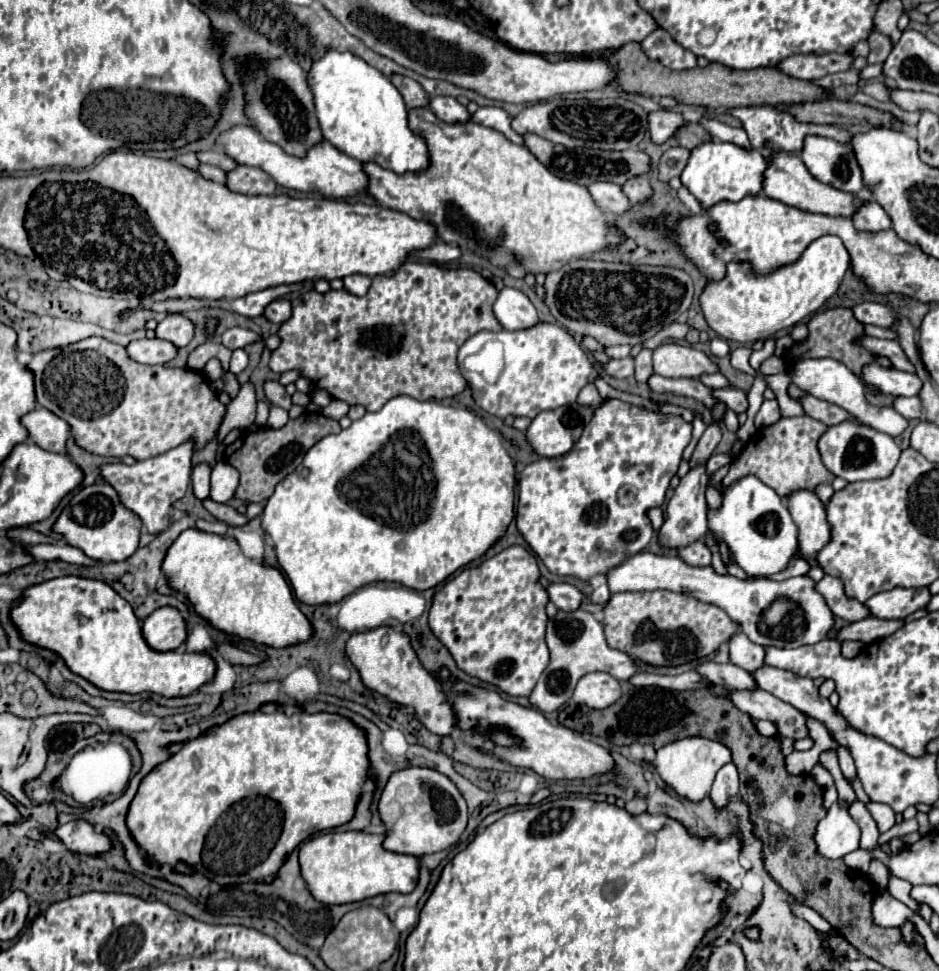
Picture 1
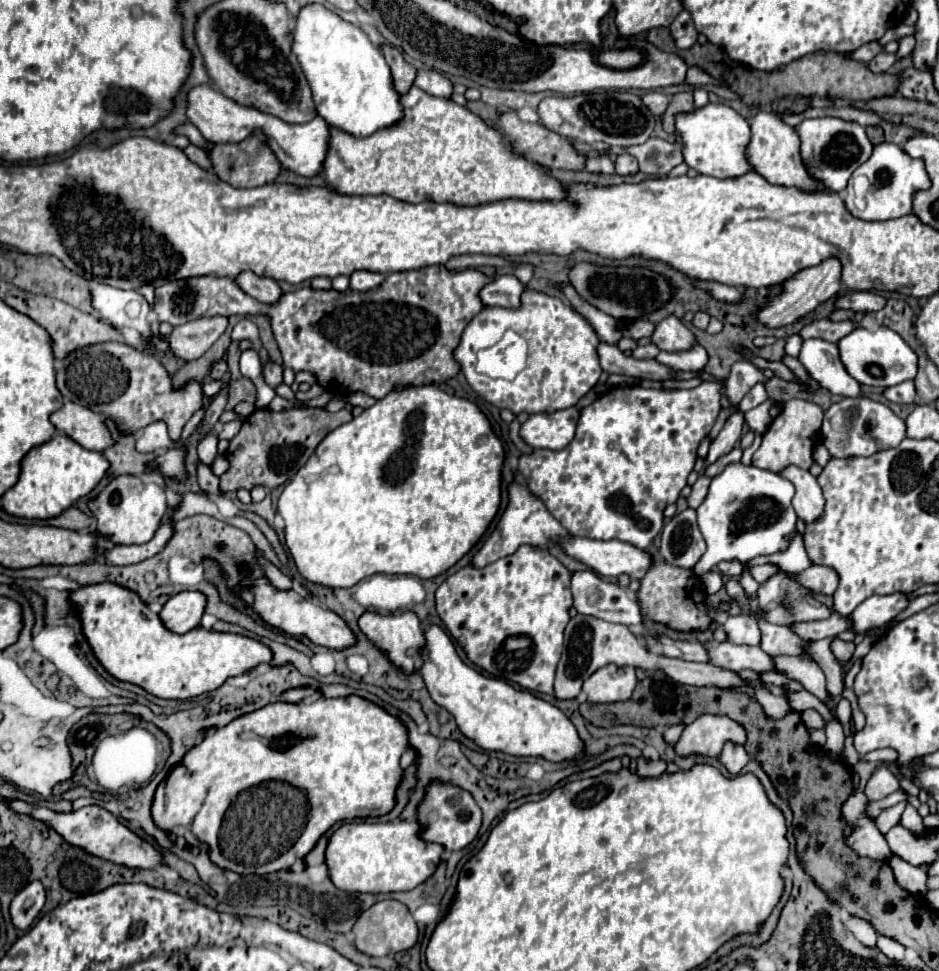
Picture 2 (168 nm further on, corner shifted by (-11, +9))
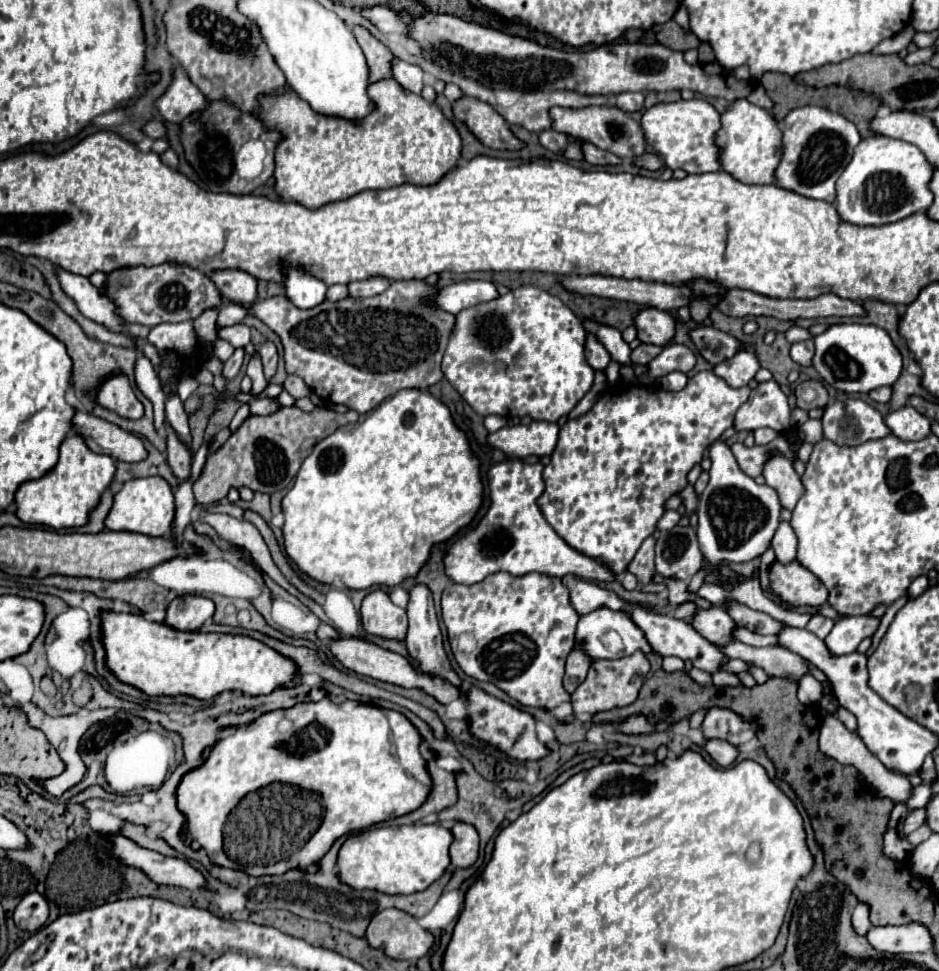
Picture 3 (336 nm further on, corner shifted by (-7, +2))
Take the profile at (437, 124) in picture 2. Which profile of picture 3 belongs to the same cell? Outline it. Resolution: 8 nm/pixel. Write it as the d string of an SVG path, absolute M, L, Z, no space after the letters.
M395 79L373 83L369 87L369 95L377 109L363 123L319 115L311 111L311 107L303 103L295 91L287 91L285 95L275 97L261 97L261 111L257 117L265 123L265 127L281 133L281 141L275 151L275 189L281 197L299 201L307 209L319 209L327 203L349 199L367 189L379 191L405 183L419 187L437 185L449 171L457 167L463 149L461 135L435 103L429 103L421 95L399 87Z

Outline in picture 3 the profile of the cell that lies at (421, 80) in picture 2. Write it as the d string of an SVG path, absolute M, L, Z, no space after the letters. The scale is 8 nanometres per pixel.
M395 59L393 71L395 71L395 81L399 85L403 85L407 91L417 93L417 95L423 91L423 71L421 71L421 67L409 65L401 59Z

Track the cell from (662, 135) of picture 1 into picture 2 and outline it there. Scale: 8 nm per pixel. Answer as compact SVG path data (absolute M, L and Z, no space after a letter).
M647 92L641 96L641 100L653 112L653 116L661 116L669 104L669 96L663 92Z

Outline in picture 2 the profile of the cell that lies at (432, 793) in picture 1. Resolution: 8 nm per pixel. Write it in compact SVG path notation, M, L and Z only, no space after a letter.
M431 784L423 804L419 806L419 822L425 826L423 840L437 842L445 846L445 850L461 850L475 840L481 828L481 810L467 790L453 784Z

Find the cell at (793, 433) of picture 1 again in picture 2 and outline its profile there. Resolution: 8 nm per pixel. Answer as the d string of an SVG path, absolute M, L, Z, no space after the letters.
M789 400L789 402L785 402L783 410L775 416L773 424L763 434L761 446L753 454L753 464L757 468L771 470L771 472L781 472L789 464L795 464L795 466L807 470L813 464L811 452L821 442L821 436L819 436L821 420L823 420L823 410L817 404L805 402L805 400Z

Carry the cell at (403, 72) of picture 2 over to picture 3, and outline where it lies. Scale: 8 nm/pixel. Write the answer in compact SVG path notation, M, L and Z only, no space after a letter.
M353 27L353 33L355 33L357 43L361 45L365 57L367 57L367 63L369 63L369 69L371 69L371 83L393 77L395 55L381 41L377 41L367 29Z

